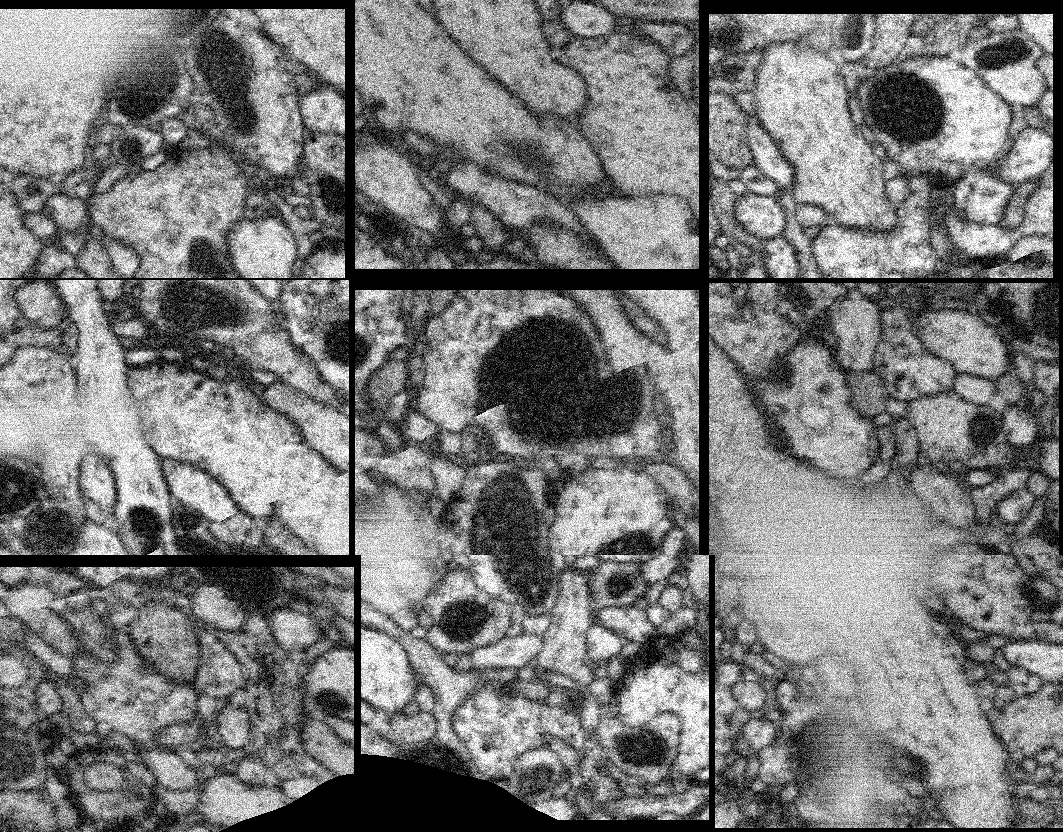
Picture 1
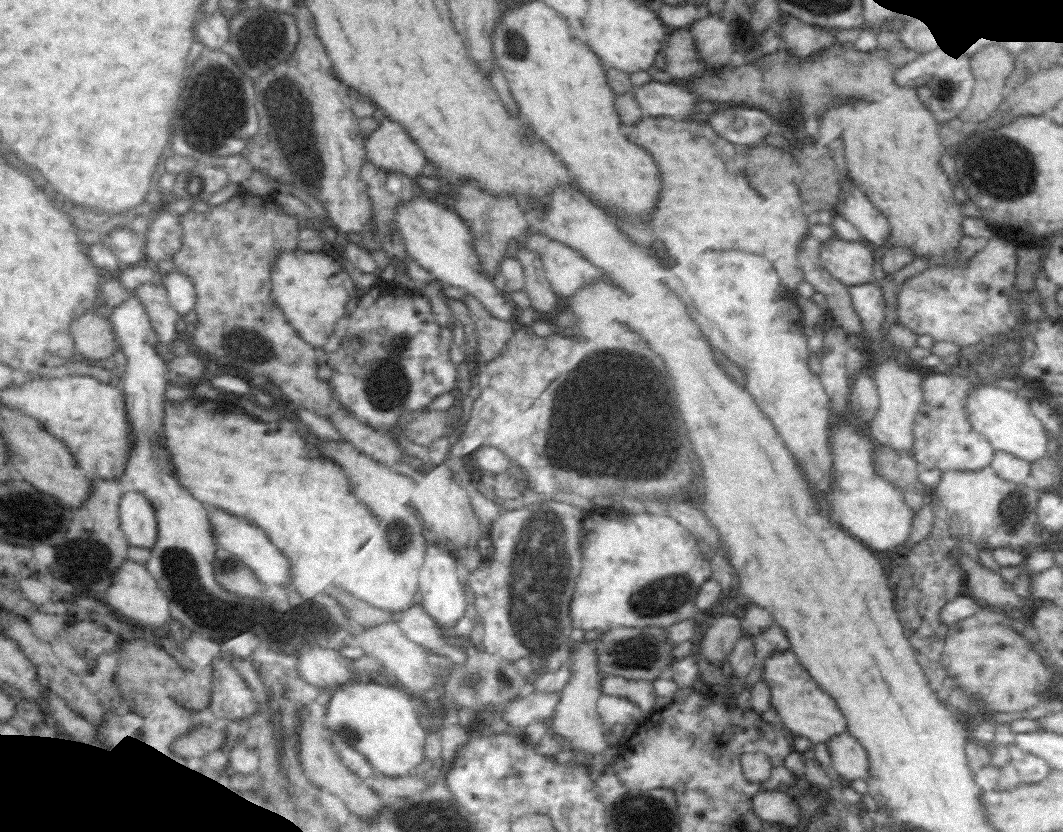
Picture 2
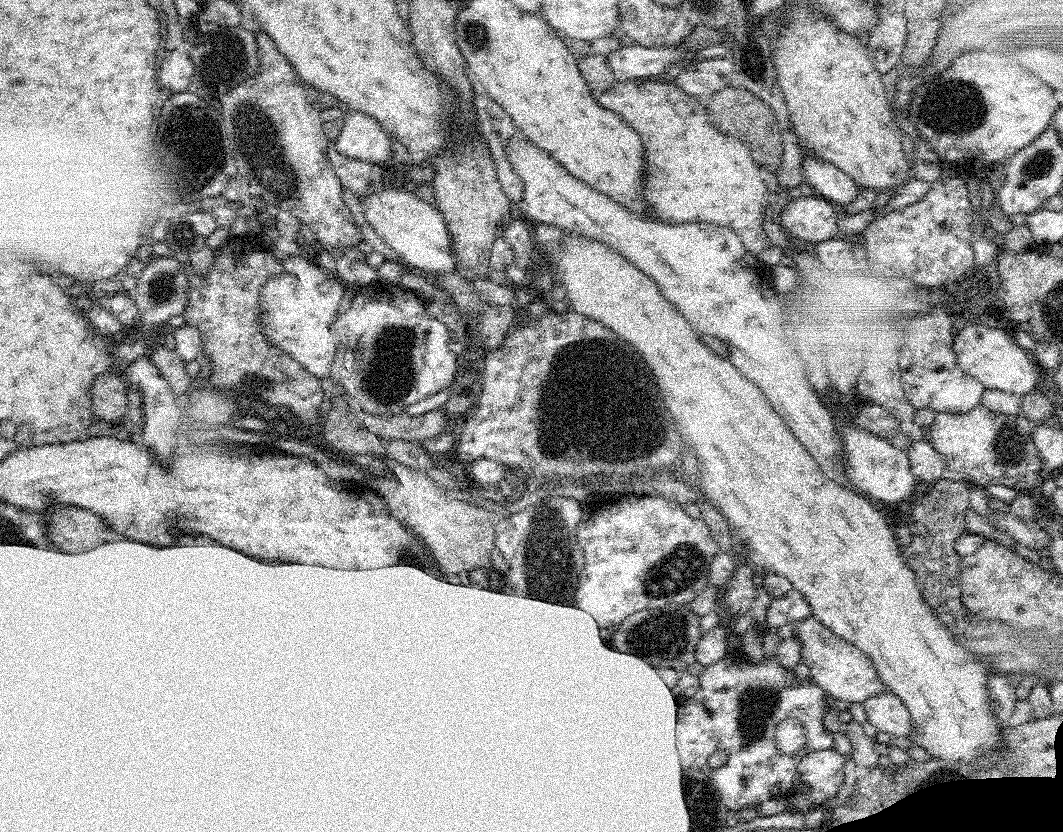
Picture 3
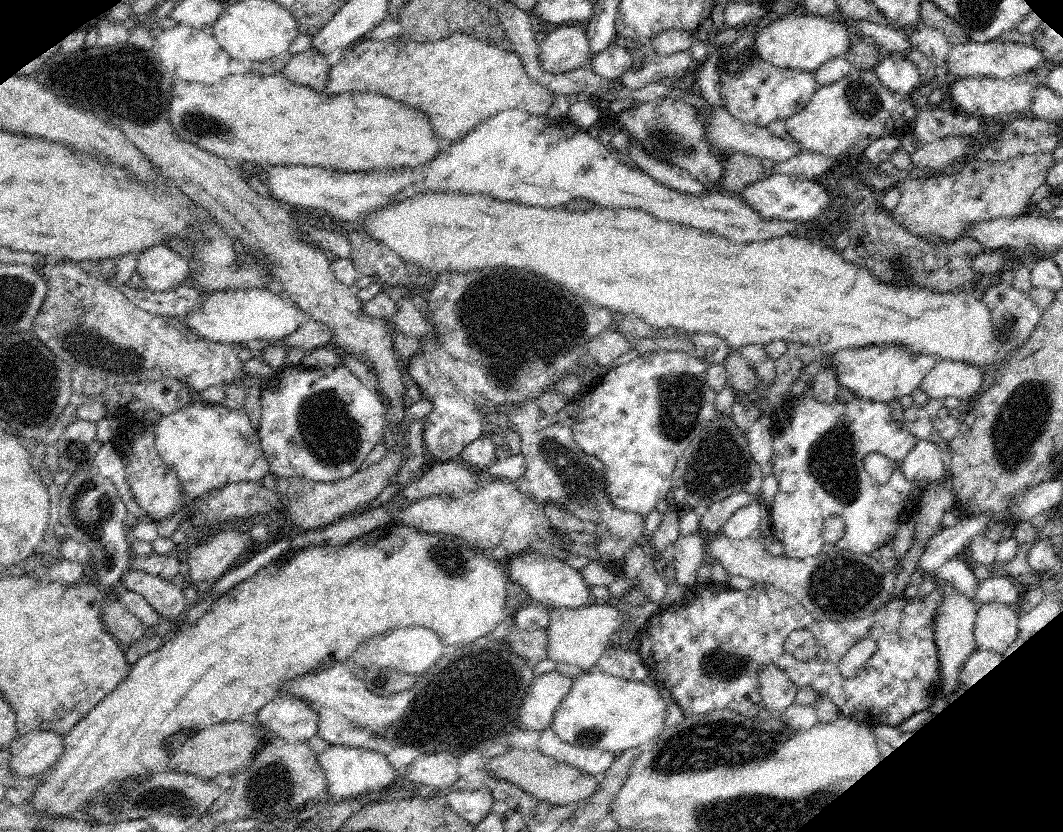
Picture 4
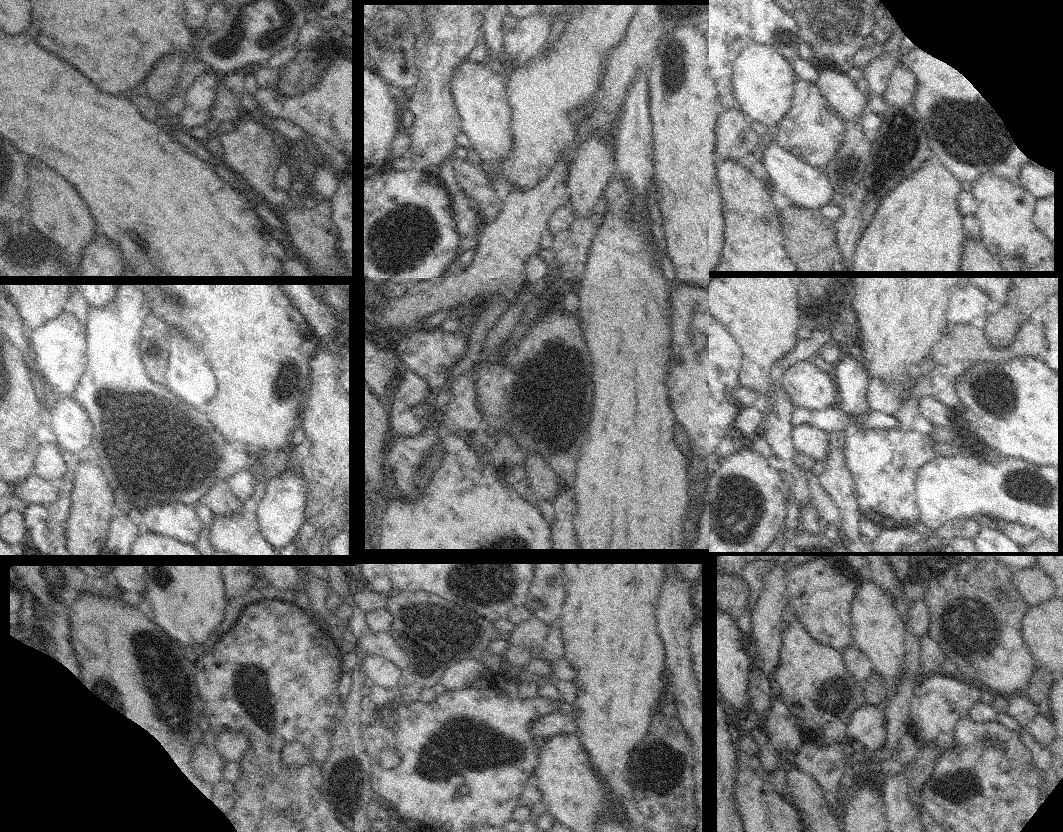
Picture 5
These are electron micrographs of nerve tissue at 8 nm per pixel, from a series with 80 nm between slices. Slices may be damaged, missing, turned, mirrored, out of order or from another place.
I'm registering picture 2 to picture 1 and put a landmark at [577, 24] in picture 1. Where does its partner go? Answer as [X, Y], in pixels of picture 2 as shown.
[643, 103]

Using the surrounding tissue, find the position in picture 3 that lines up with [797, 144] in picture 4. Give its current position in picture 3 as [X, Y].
[933, 440]

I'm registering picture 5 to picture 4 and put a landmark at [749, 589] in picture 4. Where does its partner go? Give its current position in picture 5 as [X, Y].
[333, 694]

